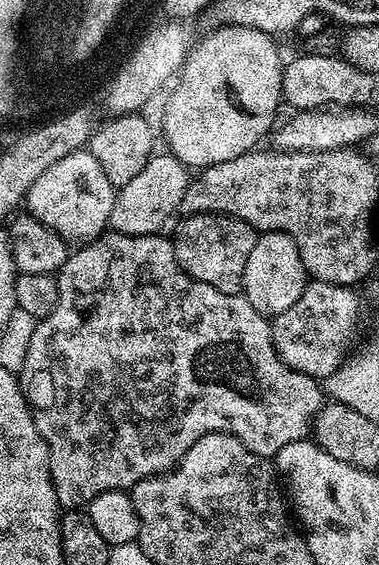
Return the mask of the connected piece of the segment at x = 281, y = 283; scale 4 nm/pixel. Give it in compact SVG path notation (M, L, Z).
M266 231L256 238L253 250L246 261L242 290L253 309L257 309L268 319L273 319L299 299L308 282L309 276L304 269L304 262L301 261L300 250L288 234Z

